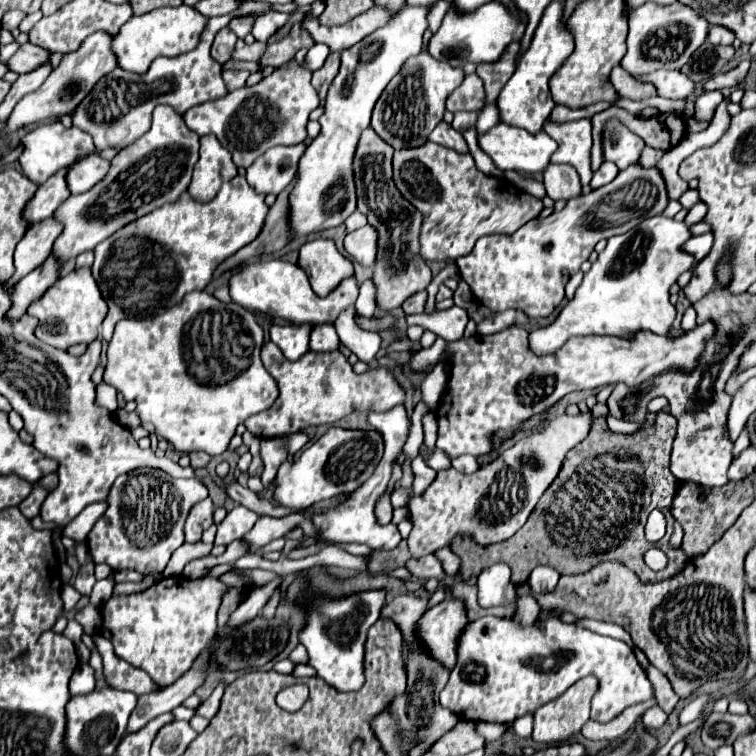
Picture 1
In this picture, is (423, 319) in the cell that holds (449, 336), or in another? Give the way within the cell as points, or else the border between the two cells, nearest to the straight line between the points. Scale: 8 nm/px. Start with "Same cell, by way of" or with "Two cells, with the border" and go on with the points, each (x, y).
Same cell, by way of (436, 323)

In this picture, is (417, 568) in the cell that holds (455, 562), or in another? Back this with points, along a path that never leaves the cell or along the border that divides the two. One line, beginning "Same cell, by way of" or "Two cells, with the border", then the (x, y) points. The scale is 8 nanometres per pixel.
Two cells, with the border (434, 555), (441, 562), (443, 570), (445, 571), (445, 574), (447, 574), (447, 576)

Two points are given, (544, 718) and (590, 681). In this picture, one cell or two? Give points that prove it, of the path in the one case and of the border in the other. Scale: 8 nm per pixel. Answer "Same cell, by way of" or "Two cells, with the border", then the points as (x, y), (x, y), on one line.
Same cell, by way of (564, 699)

